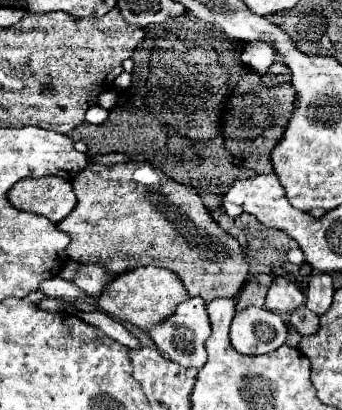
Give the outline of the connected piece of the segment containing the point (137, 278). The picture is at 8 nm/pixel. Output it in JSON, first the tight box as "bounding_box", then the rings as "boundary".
{"bounding_box":[98,266,188,330],"boundary":[[[142,266],[142,268],[136,268],[136,270],[130,270],[130,272],[124,272],[120,274],[116,280],[112,280],[106,290],[98,296],[98,308],[106,314],[110,314],[112,318],[120,318],[122,322],[128,322],[132,326],[138,326],[142,330],[154,326],[156,322],[164,320],[164,316],[170,316],[174,312],[174,308],[182,302],[182,300],[188,300],[188,292],[184,290],[182,286],[182,280],[178,280],[176,274],[172,274],[170,270],[166,268],[158,268],[158,266]]]}

